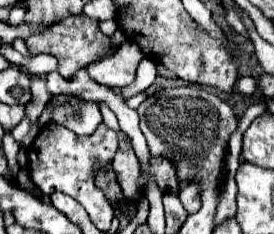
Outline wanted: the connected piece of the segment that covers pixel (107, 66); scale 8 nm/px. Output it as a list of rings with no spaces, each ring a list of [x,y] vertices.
[[[125,41],[113,57],[107,57],[103,61],[95,61],[87,67],[87,73],[93,81],[107,85],[107,87],[125,87],[135,81],[135,71],[139,61],[145,55],[137,45],[131,41]]]

